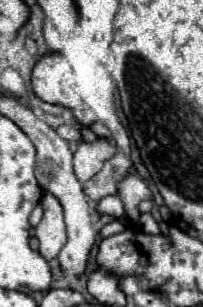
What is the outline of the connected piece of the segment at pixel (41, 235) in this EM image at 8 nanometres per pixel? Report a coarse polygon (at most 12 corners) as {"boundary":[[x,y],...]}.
{"boundary":[[44,192],[44,216],[36,226],[40,254],[58,256],[66,244],[64,214],[58,198]]}

